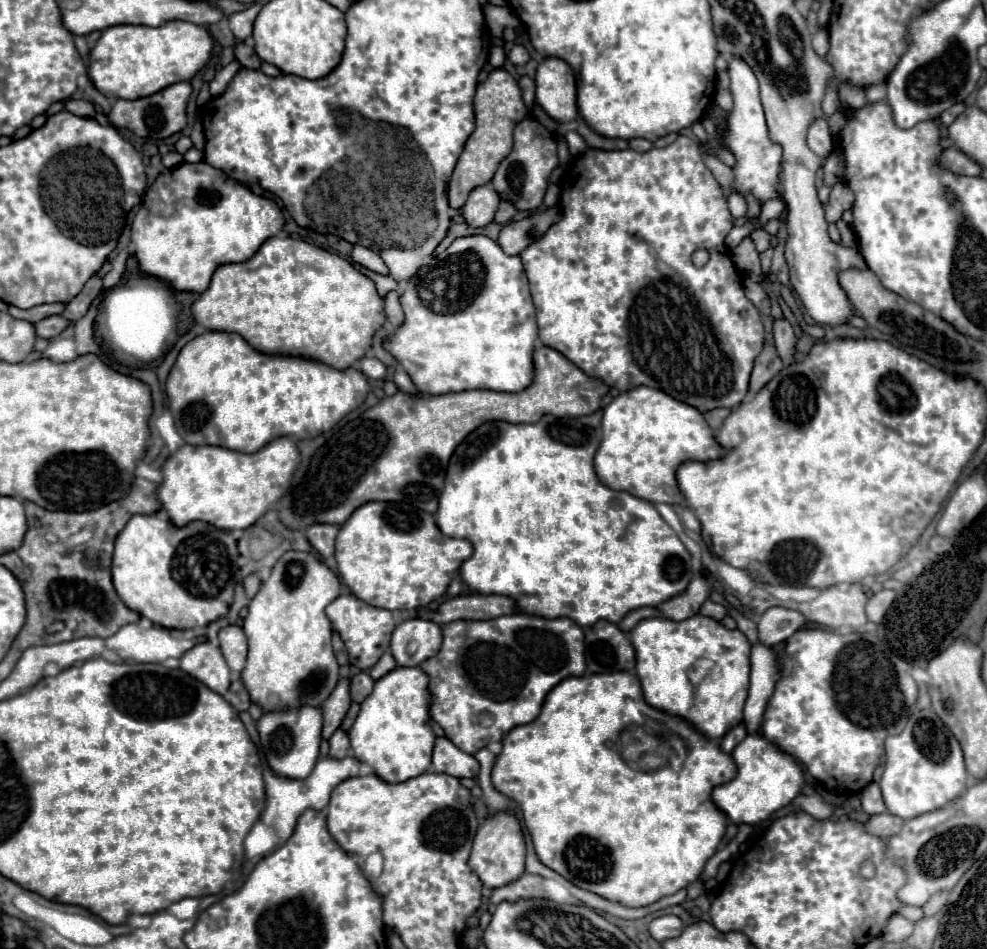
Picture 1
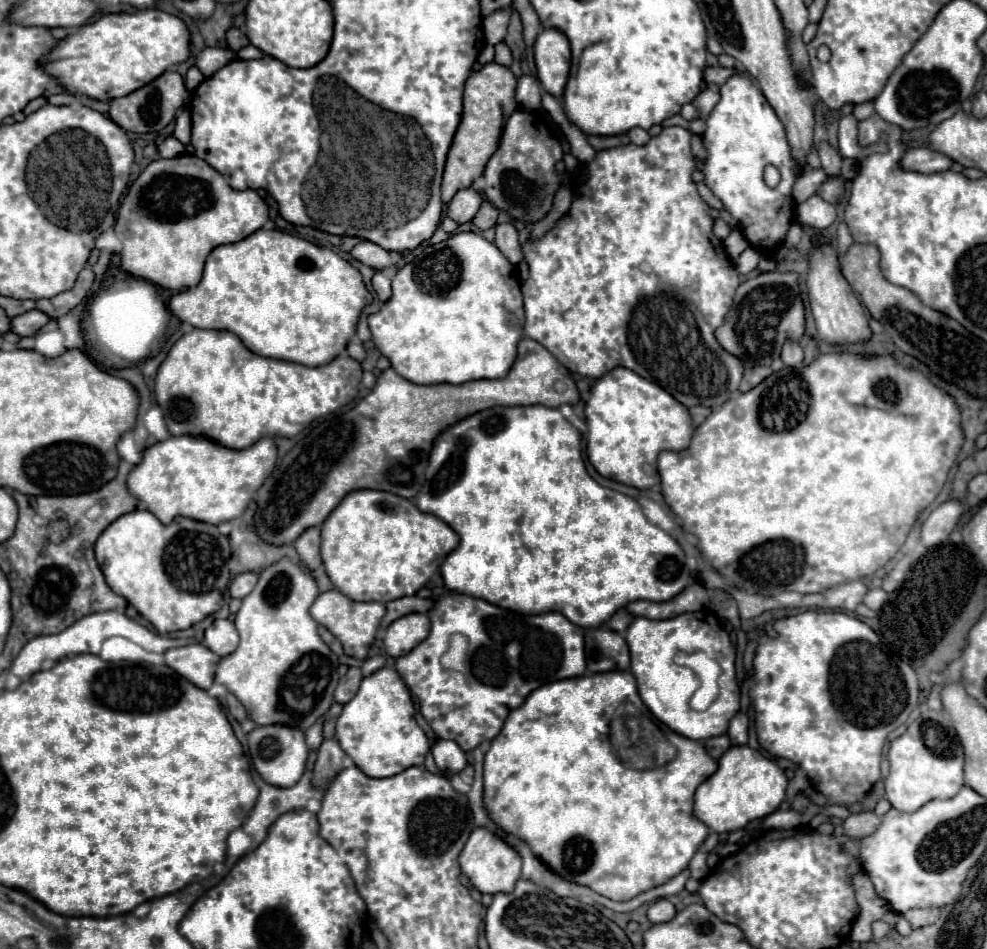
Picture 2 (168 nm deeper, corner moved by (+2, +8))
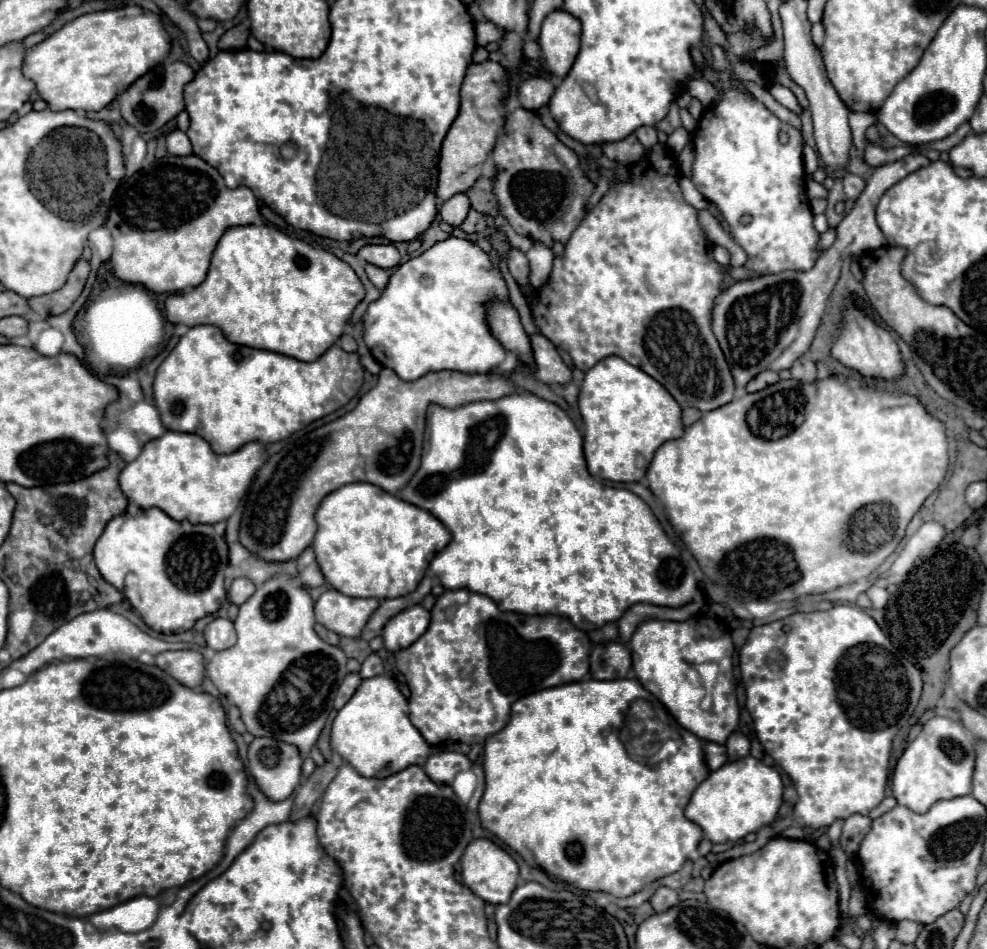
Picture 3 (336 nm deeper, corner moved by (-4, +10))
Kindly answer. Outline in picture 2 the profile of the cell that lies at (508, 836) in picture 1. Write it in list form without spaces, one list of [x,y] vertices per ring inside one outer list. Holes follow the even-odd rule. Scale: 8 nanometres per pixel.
[[[476,828],[470,834],[464,850],[460,852],[458,862],[460,862],[462,874],[470,880],[470,884],[480,894],[492,894],[492,896],[498,892],[510,894],[514,890],[516,880],[520,878],[520,866],[522,866],[522,860],[516,854],[516,850],[512,850],[504,840],[500,840],[498,836],[494,836],[486,828]]]

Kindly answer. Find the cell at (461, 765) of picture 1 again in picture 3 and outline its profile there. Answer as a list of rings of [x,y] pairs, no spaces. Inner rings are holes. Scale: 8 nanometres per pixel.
[[[440,752],[438,756],[430,756],[424,770],[434,782],[440,784],[452,784],[454,776],[462,770],[468,770],[472,764],[470,760],[460,752]]]

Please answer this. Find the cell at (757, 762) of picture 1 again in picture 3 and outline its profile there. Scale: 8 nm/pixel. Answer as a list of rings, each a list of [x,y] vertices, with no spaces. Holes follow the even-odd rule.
[[[744,756],[744,760],[734,760],[724,764],[724,768],[718,768],[716,772],[710,772],[710,776],[694,790],[690,804],[686,806],[686,818],[696,822],[704,834],[710,838],[712,844],[718,842],[736,842],[742,840],[746,834],[750,832],[758,832],[762,826],[768,826],[770,822],[774,822],[778,808],[782,804],[782,794],[784,794],[784,784],[782,778],[778,774],[776,768],[766,766],[762,760],[754,758],[754,756]]]

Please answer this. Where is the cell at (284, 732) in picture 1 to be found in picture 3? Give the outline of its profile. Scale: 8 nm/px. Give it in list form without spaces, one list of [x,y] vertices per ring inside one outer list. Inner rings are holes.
[[[254,738],[248,748],[248,768],[252,776],[256,778],[256,784],[270,800],[284,800],[288,798],[294,788],[300,784],[302,778],[302,762],[304,756],[298,748],[292,748],[292,744],[284,744],[276,738]]]

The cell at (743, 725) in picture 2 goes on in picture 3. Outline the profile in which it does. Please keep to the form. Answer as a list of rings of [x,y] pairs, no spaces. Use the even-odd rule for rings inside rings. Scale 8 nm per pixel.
[[[736,730],[728,738],[726,748],[728,748],[728,760],[738,760],[738,758],[748,756],[748,752],[750,752],[750,740],[740,730]]]

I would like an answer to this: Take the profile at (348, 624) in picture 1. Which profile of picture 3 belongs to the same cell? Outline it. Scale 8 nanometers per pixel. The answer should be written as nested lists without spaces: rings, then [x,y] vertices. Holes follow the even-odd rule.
[[[326,590],[314,606],[316,622],[346,638],[360,638],[364,624],[380,606],[376,598],[350,598],[338,590]]]

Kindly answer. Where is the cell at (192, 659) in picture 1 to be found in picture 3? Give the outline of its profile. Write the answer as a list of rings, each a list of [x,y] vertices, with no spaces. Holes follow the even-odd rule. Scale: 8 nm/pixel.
[[[196,650],[162,652],[156,656],[156,666],[188,688],[200,688],[204,682],[204,656]]]

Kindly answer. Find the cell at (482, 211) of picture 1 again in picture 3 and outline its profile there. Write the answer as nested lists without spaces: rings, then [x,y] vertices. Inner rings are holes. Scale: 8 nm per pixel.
[[[456,194],[450,200],[446,200],[440,208],[440,216],[444,222],[448,222],[450,226],[460,226],[464,222],[464,218],[470,212],[470,198],[466,194]]]

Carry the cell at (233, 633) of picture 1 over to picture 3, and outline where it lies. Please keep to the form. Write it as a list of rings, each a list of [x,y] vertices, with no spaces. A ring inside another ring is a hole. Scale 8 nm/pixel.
[[[214,618],[204,630],[204,638],[212,650],[226,650],[236,644],[236,630],[228,618]]]

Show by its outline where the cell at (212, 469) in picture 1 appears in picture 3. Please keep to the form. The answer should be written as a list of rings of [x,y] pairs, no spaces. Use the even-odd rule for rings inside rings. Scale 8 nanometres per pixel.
[[[168,430],[162,438],[150,440],[142,454],[126,464],[126,468],[120,474],[120,488],[128,496],[128,500],[136,502],[140,508],[160,508],[174,520],[190,520],[192,524],[216,524],[222,520],[228,520],[234,510],[238,508],[240,500],[248,492],[252,480],[256,478],[256,472],[266,462],[266,450],[260,442],[250,442],[242,446],[240,450],[232,454],[216,454],[212,452],[212,446],[198,434],[184,434],[184,432],[172,432]]]

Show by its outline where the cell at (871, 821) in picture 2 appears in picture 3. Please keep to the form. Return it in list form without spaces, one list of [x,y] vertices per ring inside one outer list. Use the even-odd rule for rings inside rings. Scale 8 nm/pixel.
[[[854,814],[854,816],[850,816],[850,818],[844,820],[840,844],[842,844],[842,850],[844,850],[850,858],[856,856],[858,846],[860,846],[860,842],[864,840],[864,836],[870,832],[870,828],[872,828],[872,818],[862,816],[862,814]]]

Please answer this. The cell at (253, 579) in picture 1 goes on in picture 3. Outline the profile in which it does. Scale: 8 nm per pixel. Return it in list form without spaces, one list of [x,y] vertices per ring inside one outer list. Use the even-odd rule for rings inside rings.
[[[236,578],[228,590],[232,604],[238,604],[238,606],[246,602],[252,596],[252,592],[256,592],[256,584],[248,578]]]

